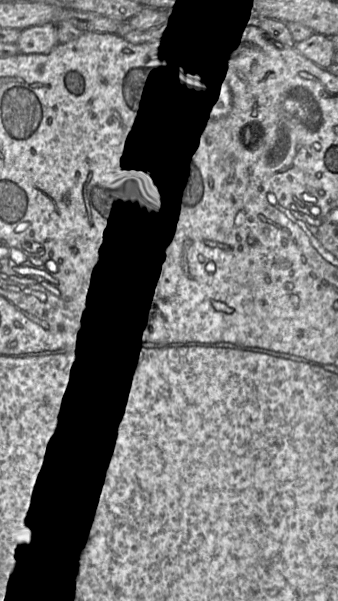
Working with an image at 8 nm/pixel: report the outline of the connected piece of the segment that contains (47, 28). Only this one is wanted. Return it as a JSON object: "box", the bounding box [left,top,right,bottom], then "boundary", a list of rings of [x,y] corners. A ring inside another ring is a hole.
{"box":[17,23,59,54],"boundary":[[[48,23],[41,26],[31,26],[21,30],[17,46],[21,54],[49,53],[59,44],[57,24]]]}

